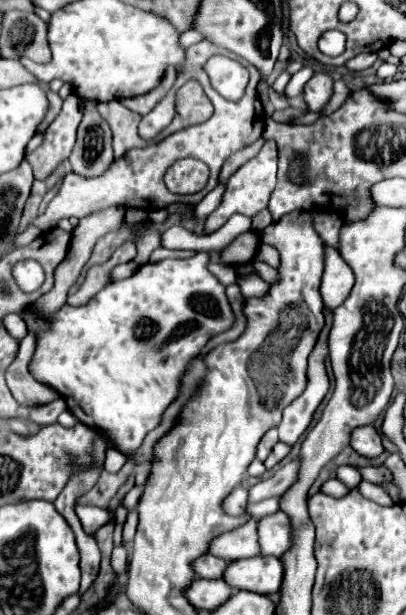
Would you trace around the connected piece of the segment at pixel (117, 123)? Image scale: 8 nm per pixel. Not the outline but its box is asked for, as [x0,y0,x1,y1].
[98,99,150,159]

